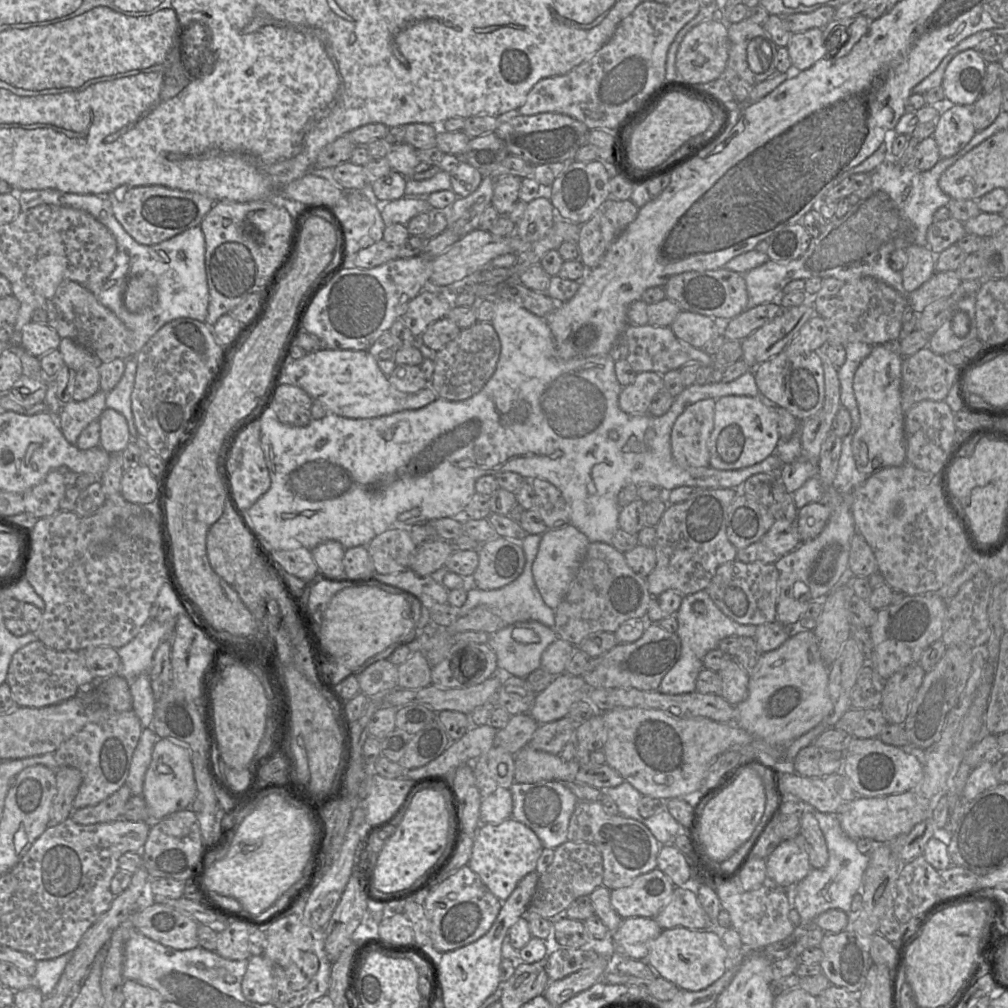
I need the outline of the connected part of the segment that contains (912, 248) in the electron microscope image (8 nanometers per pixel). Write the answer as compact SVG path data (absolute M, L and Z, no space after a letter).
M911 244L905 248L907 264L901 271L903 286L907 294L927 282L936 272L936 255L928 246Z

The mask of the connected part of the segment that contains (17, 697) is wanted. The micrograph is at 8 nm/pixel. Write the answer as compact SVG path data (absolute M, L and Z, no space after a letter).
M36 640L19 649L12 657L6 683L17 706L42 708L76 696L96 681L86 667L83 651L56 651Z

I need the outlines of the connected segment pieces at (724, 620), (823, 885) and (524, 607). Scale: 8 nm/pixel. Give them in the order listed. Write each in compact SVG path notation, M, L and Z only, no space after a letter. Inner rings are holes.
M706 590L683 596L677 610L677 635L681 641L680 657L674 666L665 674L656 691L664 694L683 694L696 691L696 680L699 672L704 668L703 658L713 649L718 649L718 643L729 636L754 637L757 626L739 624L726 616L713 602ZM701 600L706 604L706 613L699 614L693 610L693 603Z
M806 805L805 811L811 811L819 823L828 848L828 862L823 868L811 868L803 880L791 889L786 889L792 898L792 906L799 913L801 922L785 940L760 950L770 960L789 957L792 946L810 927L814 926L815 918L830 909L844 911L850 917L851 923L855 915L851 911L852 899L862 888L864 873L870 860L870 855L862 854L857 848L856 841L845 834L838 814L820 812L810 805Z
M527 534L521 542L525 555L525 565L522 573L510 584L495 590L481 590L476 588L467 580L467 598L465 603L458 608L458 617L463 617L477 607L487 607L492 613L499 616L505 626L517 622L538 621L550 628L554 627L554 610L548 607L543 601L537 589L533 574L532 564L538 552L541 534Z

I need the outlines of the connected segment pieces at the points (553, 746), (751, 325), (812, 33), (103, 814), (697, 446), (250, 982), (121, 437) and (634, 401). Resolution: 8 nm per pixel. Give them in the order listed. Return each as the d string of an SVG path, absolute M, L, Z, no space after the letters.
M569 716L540 724L528 745L530 748L560 755L564 746L575 738L577 725Z
M770 302L746 309L728 321L723 330L727 340L742 341L758 328L770 322L782 311L781 305Z
M820 28L792 33L786 46L792 66L803 71L825 57L823 34Z
M124 785L97 805L75 809L71 814L71 819L81 825L106 823L123 819L124 808L131 796L130 788Z
M716 399L688 406L673 424L671 454L684 468L709 467L708 440L714 427Z
M252 955L248 959L247 970L241 983L242 993L246 999L258 1004L272 1002L274 979L269 962L263 956Z
M105 408L98 418L100 424L99 446L108 453L121 453L131 436L125 417L111 408Z
M656 372L637 373L633 383L622 387L619 407L627 414L649 414L654 396L663 388L663 375Z

